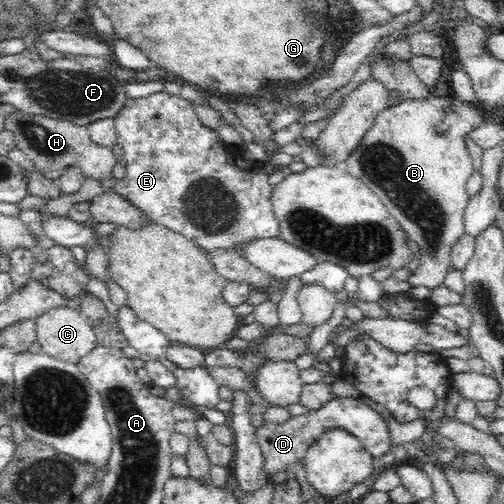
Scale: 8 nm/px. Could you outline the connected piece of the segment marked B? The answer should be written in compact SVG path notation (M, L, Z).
M452 93L447 97L428 95L423 99L402 99L397 105L389 106L378 113L378 117L374 121L374 124L372 124L372 128L368 130L363 140L360 140L358 148L346 158L344 164L348 174L362 180L364 184L379 197L379 200L385 205L387 211L407 232L408 237L418 244L421 252L421 256L418 258L418 260L420 260L420 266L418 266L417 270L413 273L416 278L408 278L408 280L406 280L410 286L426 286L426 288L432 290L433 288L438 288L446 281L446 276L452 267L451 257L449 255L450 250L453 244L465 233L464 211L466 211L466 206L468 206L468 202L470 202L470 197L466 191L466 184L470 175L474 173L474 168L471 156L467 150L466 138L472 130L475 130L480 124L483 124L485 119L486 117L483 114L483 110L479 108L477 103L460 100L460 98L455 97Z

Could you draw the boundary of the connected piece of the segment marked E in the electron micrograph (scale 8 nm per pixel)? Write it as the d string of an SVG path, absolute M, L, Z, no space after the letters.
M166 91L153 93L144 98L128 99L126 104L120 109L118 115L114 118L116 128L116 144L122 147L124 156L121 162L126 167L126 176L122 180L117 181L112 192L116 192L122 196L126 202L132 204L134 208L142 211L144 218L148 218L149 222L156 223L162 227L169 228L174 232L183 234L188 240L196 242L205 253L210 254L214 250L233 250L241 255L240 247L243 247L247 242L259 238L279 238L279 224L274 216L270 196L274 192L272 184L268 182L269 173L265 172L264 164L243 160L244 152L240 147L228 145L217 145L217 139L220 138L217 130L212 130L204 126L204 124L196 116L192 101L183 99L176 95L170 95Z

